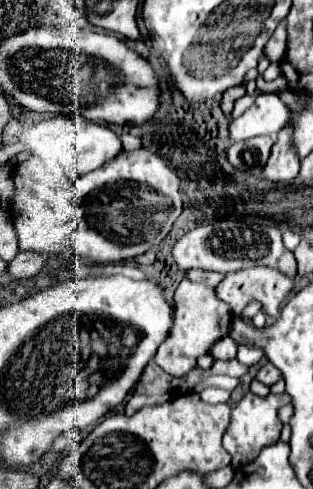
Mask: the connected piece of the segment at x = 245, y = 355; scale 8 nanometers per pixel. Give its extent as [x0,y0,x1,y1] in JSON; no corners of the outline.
[237,344,262,366]

